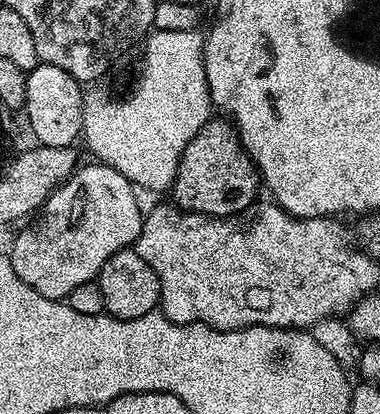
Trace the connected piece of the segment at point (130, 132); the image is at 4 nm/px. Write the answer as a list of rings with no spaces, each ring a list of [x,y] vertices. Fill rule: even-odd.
[[[156,29],[149,32],[146,40],[143,42],[144,62],[140,65],[140,74],[136,77],[136,86],[132,89],[129,97],[124,97],[119,101],[116,97],[92,97],[89,96],[84,103],[84,131],[82,134],[83,144],[88,144],[88,149],[93,153],[95,160],[102,165],[109,165],[114,171],[120,172],[128,181],[141,190],[144,189],[164,189],[171,190],[172,181],[176,177],[178,171],[178,163],[182,159],[182,151],[186,151],[186,143],[190,143],[190,139],[194,139],[194,135],[198,135],[200,128],[210,120],[210,114],[213,112],[212,95],[208,91],[206,83],[206,71],[204,70],[204,43],[206,37],[200,29],[194,31],[162,31]]]

